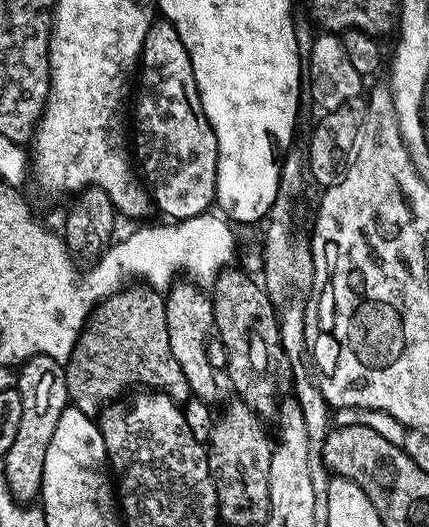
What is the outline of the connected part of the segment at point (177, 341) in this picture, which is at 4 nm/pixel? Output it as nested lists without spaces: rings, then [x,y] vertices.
[[[183,278],[166,289],[165,299],[165,322],[169,326],[169,347],[173,349],[173,358],[177,358],[181,371],[185,373],[185,382],[189,382],[192,396],[214,405],[219,396],[220,377],[209,364],[206,354],[207,341],[212,338],[215,330],[211,297],[200,285]]]

